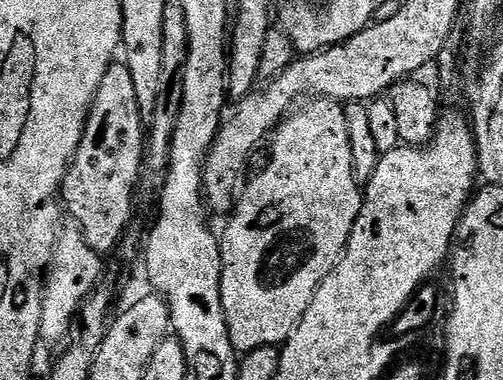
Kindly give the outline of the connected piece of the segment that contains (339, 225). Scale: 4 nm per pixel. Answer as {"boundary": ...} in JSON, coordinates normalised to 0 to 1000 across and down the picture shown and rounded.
{"boundary":[[[622,258],[602,276],[590,279],[567,311],[565,321],[549,337],[539,358],[541,421],[533,442],[519,461],[509,461],[475,505],[459,558],[453,589],[445,597],[445,618],[435,621],[437,663],[441,666],[441,813],[449,824],[449,855],[457,876],[461,913],[473,929],[491,929],[515,913],[545,913],[573,900],[581,871],[596,850],[596,839],[608,824],[608,813],[620,797],[624,771],[648,739],[648,729],[676,695],[684,658],[692,650],[692,626],[704,603],[704,592],[716,568],[716,547],[724,539],[724,516],[718,495],[708,487],[708,468],[700,453],[700,405],[696,403],[696,339],[688,329],[688,297],[684,282],[670,263]]]}

